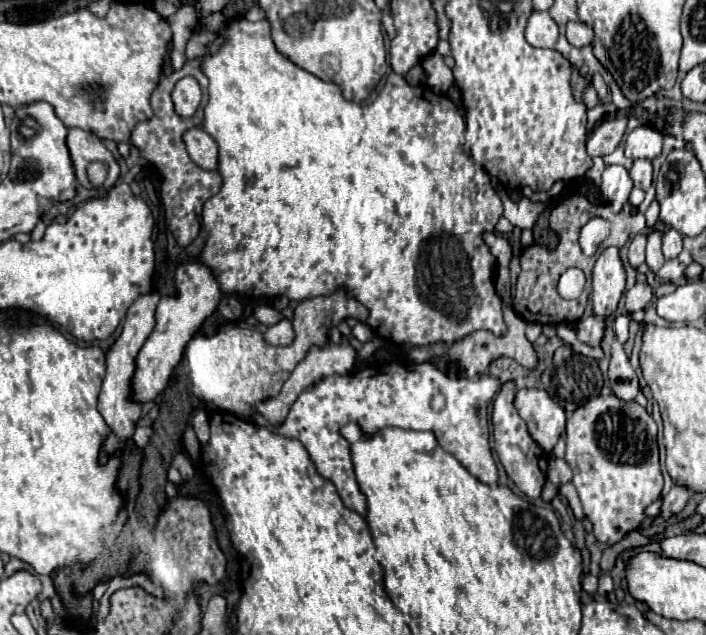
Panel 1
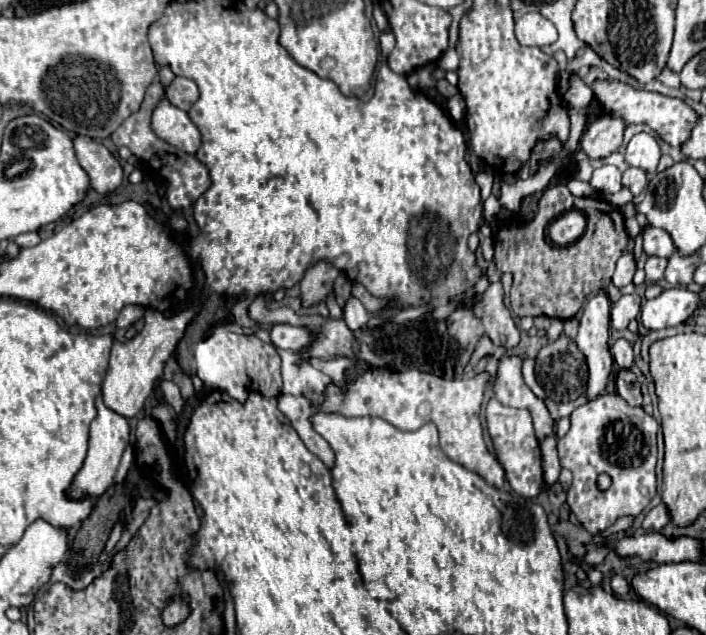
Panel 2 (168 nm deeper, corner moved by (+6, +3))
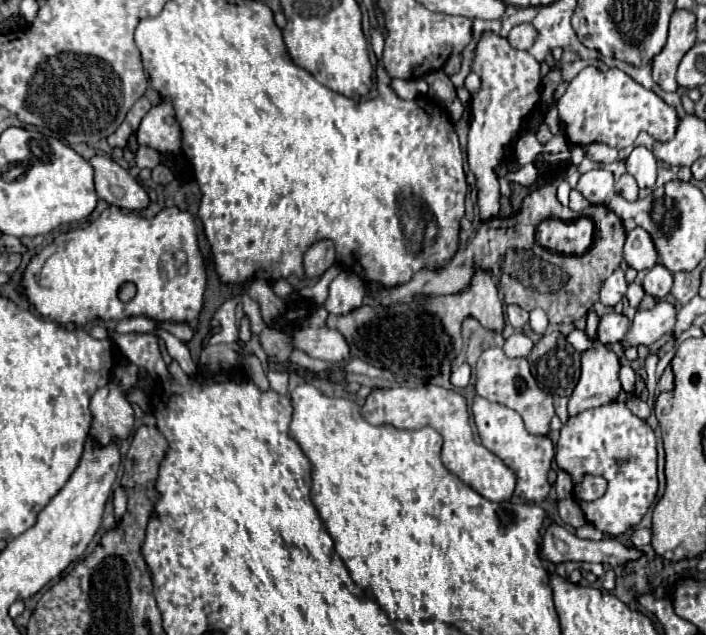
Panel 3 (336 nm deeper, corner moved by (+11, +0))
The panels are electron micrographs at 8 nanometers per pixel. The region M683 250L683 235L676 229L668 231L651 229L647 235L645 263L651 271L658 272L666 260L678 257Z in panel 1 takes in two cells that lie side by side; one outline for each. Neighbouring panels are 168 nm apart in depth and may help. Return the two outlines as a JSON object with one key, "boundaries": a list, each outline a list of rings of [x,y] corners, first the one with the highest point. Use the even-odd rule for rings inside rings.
{"boundaries":[[[[668,228],[662,238],[662,254],[666,260],[678,257],[683,250],[683,235],[676,229]]],[[[651,229],[647,235],[645,263],[654,272],[658,272],[658,269],[666,262],[664,254],[662,254],[662,238],[664,238],[664,233],[660,229]]]]}

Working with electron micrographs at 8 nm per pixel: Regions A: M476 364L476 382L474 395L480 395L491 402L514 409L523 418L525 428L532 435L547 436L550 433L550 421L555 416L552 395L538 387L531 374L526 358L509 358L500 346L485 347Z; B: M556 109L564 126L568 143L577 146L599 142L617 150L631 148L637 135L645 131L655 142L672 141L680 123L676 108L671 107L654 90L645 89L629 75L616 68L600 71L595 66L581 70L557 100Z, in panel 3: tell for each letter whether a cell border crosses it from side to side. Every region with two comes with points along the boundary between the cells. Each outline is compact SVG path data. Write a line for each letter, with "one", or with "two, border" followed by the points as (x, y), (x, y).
A: one
B: one

